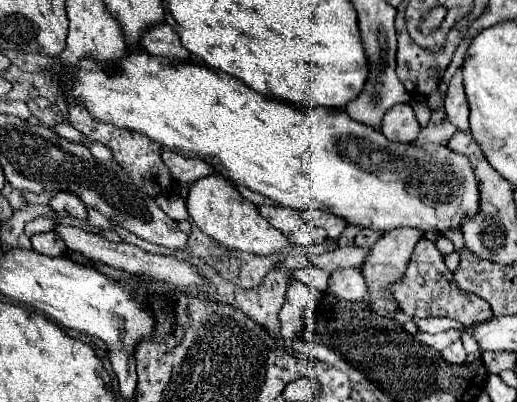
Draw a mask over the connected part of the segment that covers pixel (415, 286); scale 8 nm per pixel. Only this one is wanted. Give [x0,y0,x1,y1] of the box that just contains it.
[390,238,492,326]

